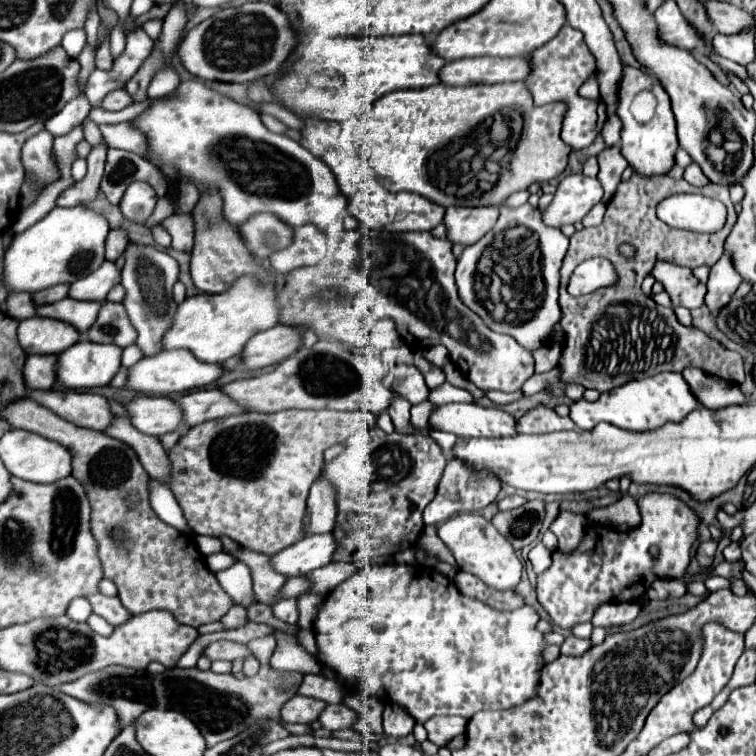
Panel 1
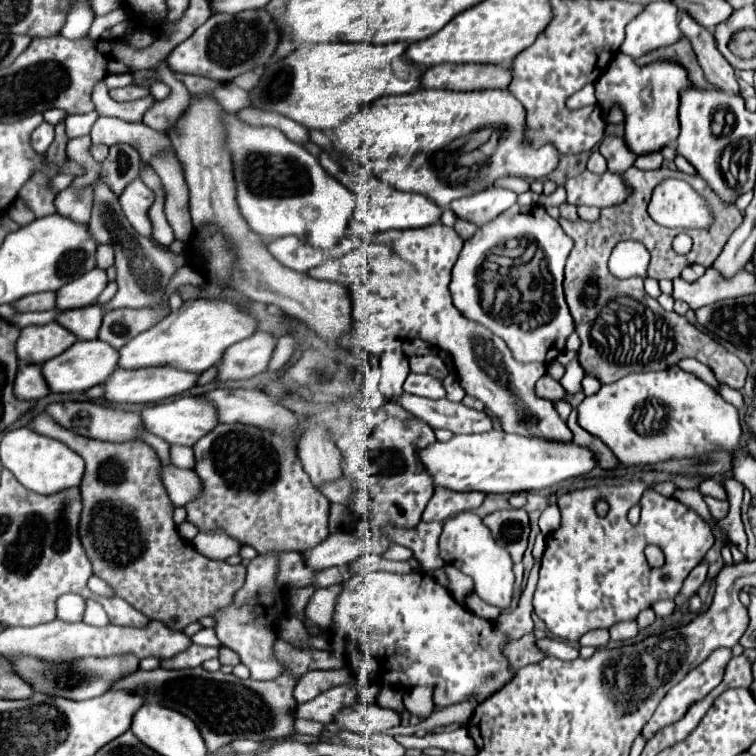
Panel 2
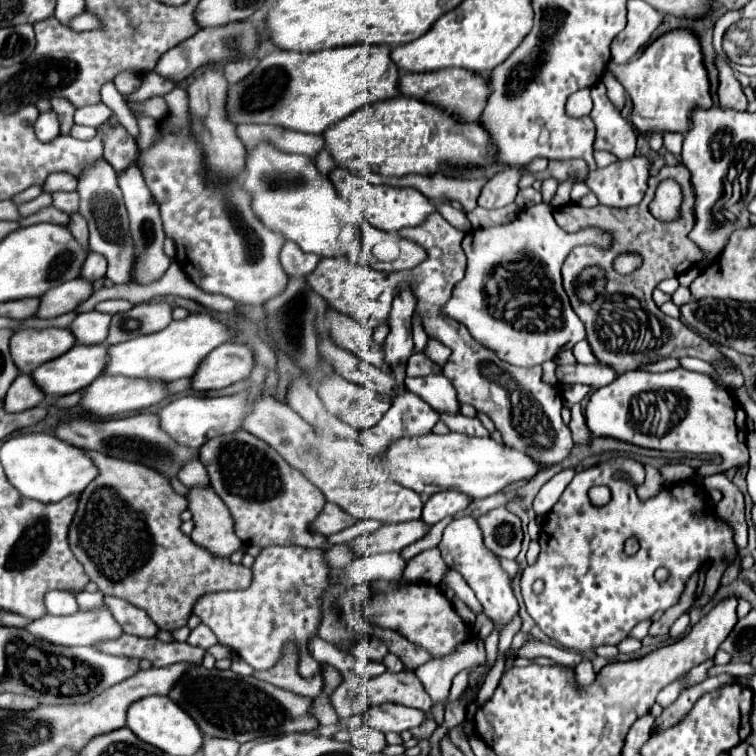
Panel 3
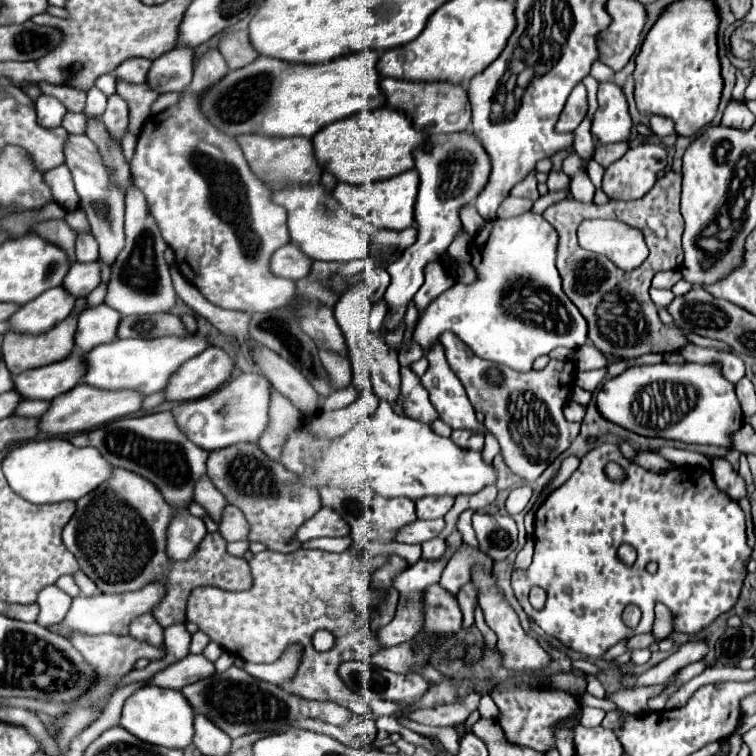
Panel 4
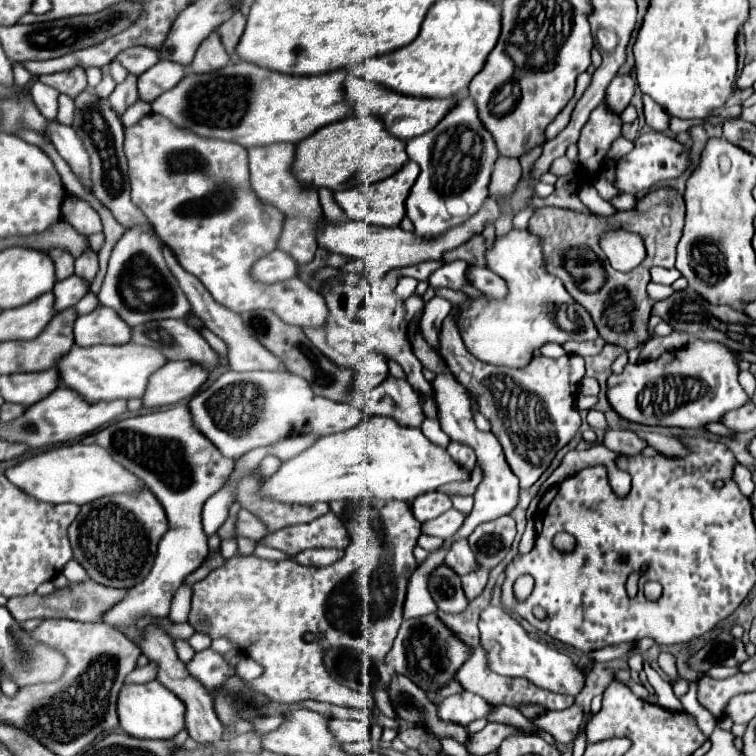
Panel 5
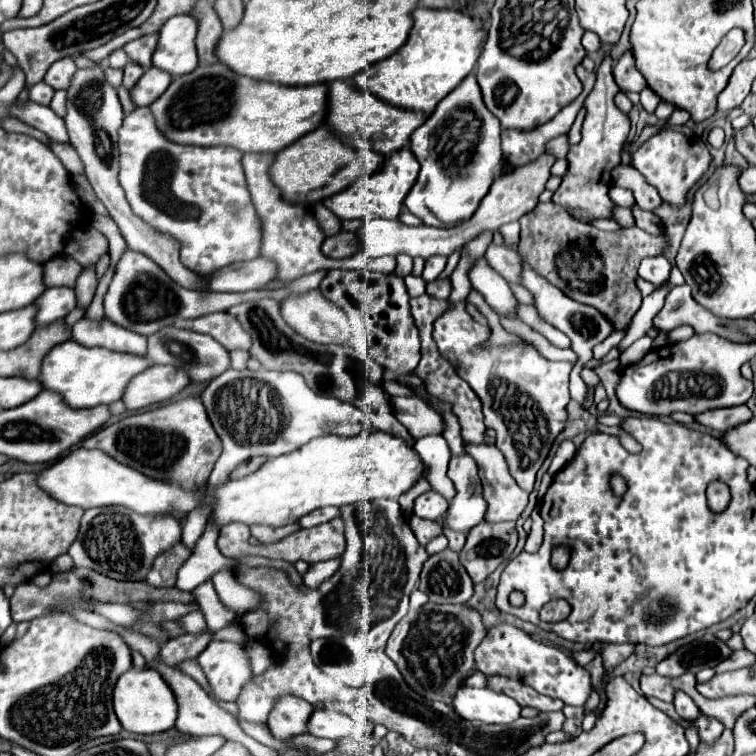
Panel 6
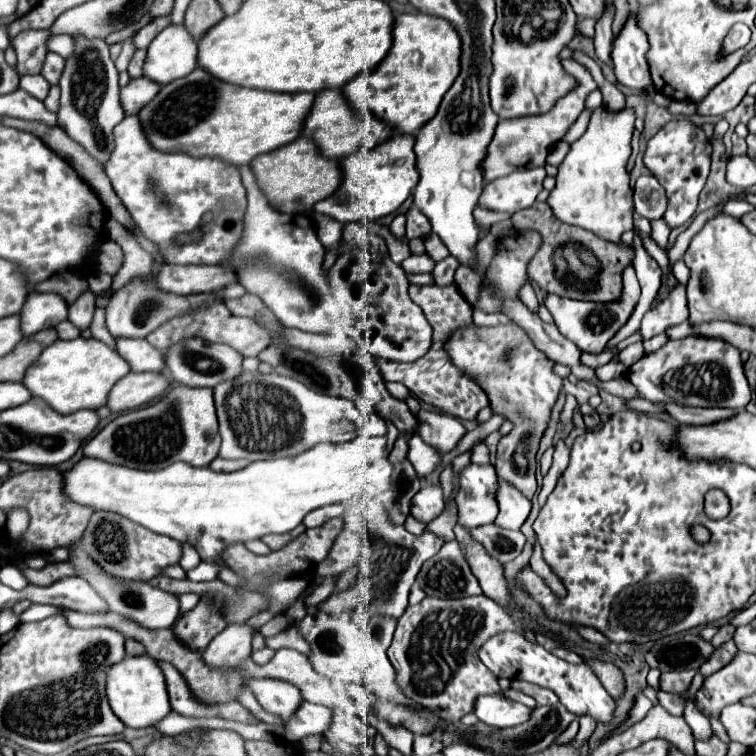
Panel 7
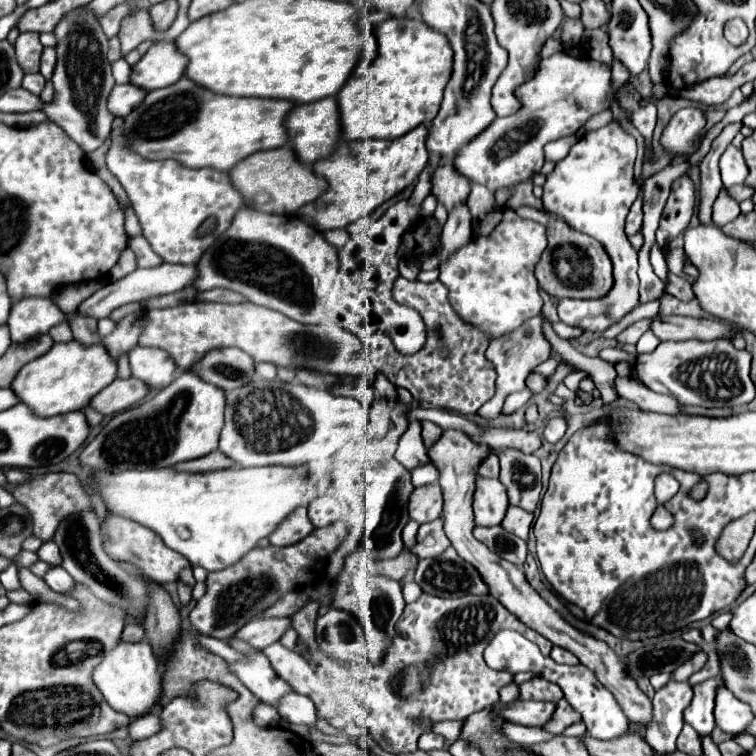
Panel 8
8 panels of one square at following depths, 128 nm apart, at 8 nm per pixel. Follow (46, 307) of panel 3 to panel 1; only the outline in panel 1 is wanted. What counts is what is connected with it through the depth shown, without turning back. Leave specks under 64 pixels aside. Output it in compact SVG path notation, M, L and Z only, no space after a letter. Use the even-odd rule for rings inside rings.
M104 262L92 274L76 280L70 286L68 296L74 298L74 300L96 300L96 302L104 302L104 298L110 292L110 288L116 286L118 282L120 282L120 270L112 262Z

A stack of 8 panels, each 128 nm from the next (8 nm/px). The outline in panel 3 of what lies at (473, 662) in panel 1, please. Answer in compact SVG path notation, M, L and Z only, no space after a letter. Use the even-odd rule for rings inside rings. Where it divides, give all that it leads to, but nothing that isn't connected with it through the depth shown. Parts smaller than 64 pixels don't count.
M406 584L400 590L390 592L386 596L374 596L368 602L366 616L368 616L370 624L398 630L412 642L420 642L422 646L430 648L434 658L450 654L458 644L474 638L472 628L462 622L462 618L454 610L452 602L444 596L444 592L438 586Z

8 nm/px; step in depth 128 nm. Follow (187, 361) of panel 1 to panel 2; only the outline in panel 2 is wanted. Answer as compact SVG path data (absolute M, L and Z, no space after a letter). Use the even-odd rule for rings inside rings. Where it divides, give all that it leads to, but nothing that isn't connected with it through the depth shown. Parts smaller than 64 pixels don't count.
M138 368L136 372L128 370L114 370L108 380L102 384L104 386L104 400L112 404L150 404L150 402L162 402L166 398L174 398L182 394L184 390L192 388L196 384L198 376L192 372L180 372L176 368Z

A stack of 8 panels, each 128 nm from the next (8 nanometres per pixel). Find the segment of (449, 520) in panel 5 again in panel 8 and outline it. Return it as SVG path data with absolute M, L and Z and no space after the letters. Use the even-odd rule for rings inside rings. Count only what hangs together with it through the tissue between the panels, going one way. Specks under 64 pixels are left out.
M478 478L474 494L474 520L476 526L496 526L504 520L510 506L506 488L496 478Z

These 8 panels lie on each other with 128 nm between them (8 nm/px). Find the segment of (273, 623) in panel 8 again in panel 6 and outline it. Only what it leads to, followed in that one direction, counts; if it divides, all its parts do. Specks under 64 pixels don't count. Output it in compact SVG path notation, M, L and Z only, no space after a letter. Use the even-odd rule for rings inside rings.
M212 640L198 656L198 664L208 678L212 694L226 702L234 702L254 676L248 654L238 642Z

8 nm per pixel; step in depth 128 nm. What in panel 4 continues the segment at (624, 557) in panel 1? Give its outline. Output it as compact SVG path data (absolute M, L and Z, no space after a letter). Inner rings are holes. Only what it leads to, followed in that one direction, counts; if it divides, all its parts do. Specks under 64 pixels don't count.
M602 444L580 458L580 466L572 472L572 476L540 504L532 538L536 542L534 562L524 572L526 578L520 578L520 570L512 572L514 594L524 612L548 636L554 636L564 646L586 658L600 658L608 648L624 638L652 632L656 602L670 608L674 632L688 636L700 634L720 614L734 608L748 574L746 562L752 556L752 548L748 546L746 538L744 512L734 498L716 486L712 472L698 466L676 466L666 472L644 470L636 464L630 464L616 444ZM608 462L620 464L626 472L626 478L618 482L610 480L604 474L604 464ZM620 544L632 544L636 548L638 560L634 566L624 566L618 560L616 550ZM650 560L658 564L656 574L646 572L646 562ZM532 586L546 590L546 604L540 612L528 602L528 592ZM628 604L636 604L642 610L642 620L636 628L622 624L622 610Z

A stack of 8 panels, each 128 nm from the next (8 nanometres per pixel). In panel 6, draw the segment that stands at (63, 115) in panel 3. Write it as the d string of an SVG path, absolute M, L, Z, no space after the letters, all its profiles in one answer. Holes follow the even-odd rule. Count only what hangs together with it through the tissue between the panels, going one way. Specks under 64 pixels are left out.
M62 58L56 64L52 64L44 76L44 82L50 84L54 90L66 90L72 78L72 72L76 72L76 66L72 58Z

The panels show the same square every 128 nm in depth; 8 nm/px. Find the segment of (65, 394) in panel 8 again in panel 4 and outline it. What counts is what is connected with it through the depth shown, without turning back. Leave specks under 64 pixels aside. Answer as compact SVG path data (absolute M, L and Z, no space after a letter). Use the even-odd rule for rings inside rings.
M192 334L188 338L168 336L156 340L114 340L110 344L100 344L92 348L88 354L82 354L86 362L86 374L82 382L98 390L136 390L148 396L162 390L168 382L168 376L176 372L182 362L194 358L206 348L208 342L198 334Z

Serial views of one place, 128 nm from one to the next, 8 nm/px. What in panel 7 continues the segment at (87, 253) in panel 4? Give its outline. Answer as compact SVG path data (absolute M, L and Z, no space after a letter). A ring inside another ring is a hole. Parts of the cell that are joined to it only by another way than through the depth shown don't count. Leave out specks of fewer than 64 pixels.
M84 292L72 306L70 306L70 314L68 314L68 320L80 328L80 330L88 330L90 328L90 322L94 318L94 292Z

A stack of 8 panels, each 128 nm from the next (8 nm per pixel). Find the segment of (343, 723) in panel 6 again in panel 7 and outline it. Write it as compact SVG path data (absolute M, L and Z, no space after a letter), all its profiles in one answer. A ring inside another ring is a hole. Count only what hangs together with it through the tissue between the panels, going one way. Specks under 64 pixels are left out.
M304 700L286 722L286 740L296 742L308 734L324 734L330 728L330 716L326 706Z

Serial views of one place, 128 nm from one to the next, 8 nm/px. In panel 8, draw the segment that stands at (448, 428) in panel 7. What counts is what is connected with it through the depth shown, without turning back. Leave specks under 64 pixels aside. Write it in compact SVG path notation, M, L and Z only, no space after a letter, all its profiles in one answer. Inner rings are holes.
M444 430L442 438L430 448L430 460L434 462L434 466L440 472L440 488L444 494L444 532L448 536L448 540L452 542L454 550L468 560L470 564L474 564L478 568L478 572L484 576L484 580L488 580L488 588L492 588L492 596L496 596L512 614L516 614L526 626L534 628L536 632L540 632L544 638L552 640L556 646L570 650L574 656L578 656L578 660L588 666L592 672L596 672L600 684L604 684L616 698L616 702L620 704L622 712L628 716L630 722L640 722L644 726L648 726L654 718L652 714L652 702L650 698L636 686L636 682L628 680L628 676L624 676L624 662L614 654L614 650L608 648L606 642L600 642L592 636L584 636L582 632L578 632L574 626L570 626L524 578L524 572L506 562L504 558L496 556L494 552L490 552L488 548L484 548L482 542L478 542L472 536L472 528L474 524L474 510L472 510L472 500L474 500L474 492L476 492L476 480L478 480L478 468L480 464L492 454L492 448L486 444L478 444L474 440L470 440L464 432L460 430Z

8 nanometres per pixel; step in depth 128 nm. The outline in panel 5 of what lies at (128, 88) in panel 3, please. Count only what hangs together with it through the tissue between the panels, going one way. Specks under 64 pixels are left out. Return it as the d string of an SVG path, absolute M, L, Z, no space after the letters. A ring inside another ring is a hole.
M132 46L126 48L124 52L118 54L118 62L130 72L140 76L148 68L152 68L160 60L156 48L146 48L146 46Z

